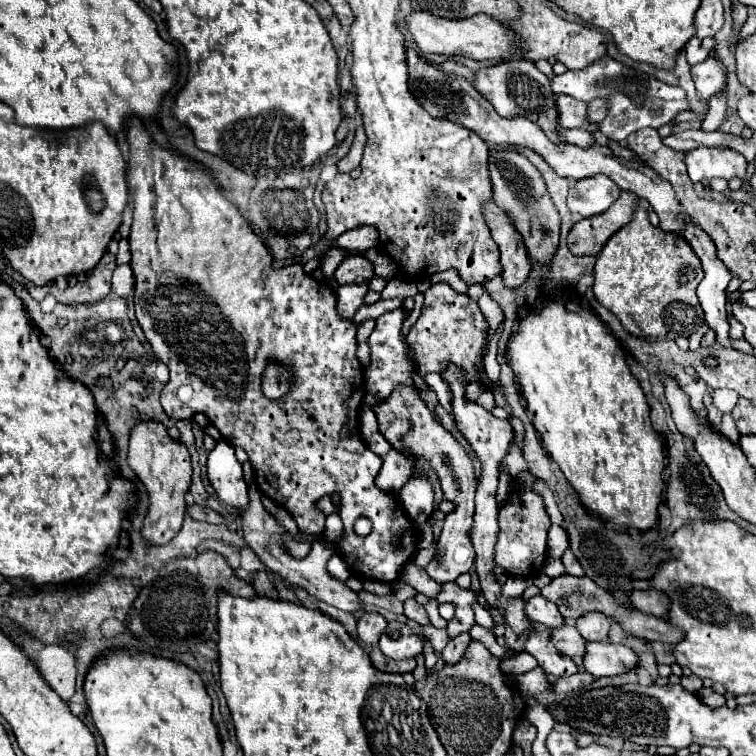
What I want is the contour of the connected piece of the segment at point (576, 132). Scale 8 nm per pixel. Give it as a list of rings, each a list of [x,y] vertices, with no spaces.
[[[561,129],[559,131],[561,137],[567,141],[567,143],[575,143],[575,145],[583,145],[583,147],[589,147],[595,139],[593,135],[589,135],[585,129]]]

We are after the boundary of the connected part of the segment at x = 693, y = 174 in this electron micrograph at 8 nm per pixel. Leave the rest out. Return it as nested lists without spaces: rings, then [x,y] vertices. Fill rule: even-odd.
[[[699,147],[685,153],[687,173],[693,183],[723,177],[745,177],[747,175],[747,161],[735,149],[719,149],[719,147]]]

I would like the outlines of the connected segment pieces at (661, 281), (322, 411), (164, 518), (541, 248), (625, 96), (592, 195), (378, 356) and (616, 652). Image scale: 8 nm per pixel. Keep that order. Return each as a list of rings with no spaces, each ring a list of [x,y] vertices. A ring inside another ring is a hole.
[[[635,207],[631,221],[623,225],[605,243],[603,251],[595,261],[593,293],[603,307],[607,307],[611,313],[619,317],[619,321],[631,335],[653,337],[653,339],[677,339],[677,337],[689,337],[705,323],[705,313],[695,293],[701,279],[703,279],[703,267],[691,245],[683,237],[651,225],[647,211],[643,207]]]
[[[133,119],[129,123],[127,129],[127,145],[131,151],[131,161],[129,161],[129,173],[127,173],[127,181],[129,181],[129,195],[133,199],[133,225],[131,225],[131,235],[129,235],[129,247],[131,247],[131,269],[135,275],[135,315],[137,321],[149,341],[149,345],[153,347],[155,355],[159,361],[163,361],[169,371],[169,383],[163,387],[161,391],[161,405],[165,409],[165,413],[173,419],[191,419],[195,413],[205,413],[209,417],[209,421],[221,431],[223,439],[235,447],[243,447],[249,455],[249,461],[255,469],[255,481],[261,489],[263,495],[267,495],[269,499],[277,501],[279,505],[283,505],[289,515],[295,519],[299,533],[295,535],[295,541],[307,541],[309,537],[315,537],[317,541],[323,541],[325,537],[325,513],[317,507],[317,501],[325,495],[331,493],[339,493],[341,495],[341,521],[343,521],[343,533],[337,539],[335,547],[341,553],[341,557],[345,559],[349,571],[353,577],[357,579],[373,579],[373,581],[381,581],[381,583],[393,583],[395,579],[399,579],[403,565],[407,561],[413,559],[413,555],[417,553],[417,527],[415,523],[411,523],[411,519],[405,515],[401,503],[397,497],[393,497],[391,493],[379,489],[375,485],[375,477],[381,471],[383,459],[373,453],[367,443],[361,439],[359,433],[359,409],[363,405],[363,395],[365,395],[365,387],[363,387],[363,367],[355,355],[357,351],[357,325],[353,321],[343,319],[337,313],[337,295],[335,291],[325,283],[325,281],[315,281],[309,273],[303,271],[301,263],[295,265],[287,265],[280,269],[273,267],[273,257],[269,253],[269,249],[265,247],[265,243],[253,233],[251,225],[243,219],[243,215],[237,211],[237,207],[233,203],[229,203],[223,193],[219,191],[217,179],[211,175],[211,171],[207,171],[205,167],[199,167],[199,163],[189,161],[183,155],[177,155],[173,151],[167,151],[163,147],[159,147],[151,135],[145,131],[143,123]],[[269,363],[277,363],[283,367],[291,367],[293,371],[293,383],[291,389],[281,397],[281,399],[267,399],[261,391],[261,379],[263,379],[263,371]],[[357,517],[369,517],[373,523],[373,531],[365,537],[355,535],[353,531],[353,523]]]
[[[141,419],[131,429],[129,439],[129,465],[145,485],[151,505],[143,525],[143,539],[149,543],[167,543],[171,541],[179,527],[183,525],[185,515],[185,493],[191,485],[191,457],[187,447],[173,439],[167,427],[157,419]]]
[[[505,149],[505,151],[493,151],[489,155],[489,173],[493,181],[493,201],[521,233],[527,255],[541,265],[551,265],[551,259],[559,249],[561,215],[553,205],[537,167],[517,151]]]
[[[609,55],[597,59],[595,63],[591,63],[585,69],[573,71],[567,69],[561,75],[553,75],[551,77],[551,89],[553,93],[563,93],[563,95],[571,95],[577,101],[589,103],[595,97],[605,97],[609,101],[609,109],[605,119],[599,123],[599,131],[607,137],[607,139],[615,139],[615,141],[623,141],[627,139],[627,135],[631,135],[633,131],[639,131],[643,127],[653,127],[659,129],[661,125],[669,123],[677,113],[687,109],[687,101],[685,101],[685,91],[681,87],[673,87],[667,85],[647,73],[635,71],[615,59],[611,59]]]
[[[597,175],[579,179],[569,189],[567,205],[571,213],[577,213],[579,217],[595,217],[605,213],[615,203],[617,197],[619,197],[617,183],[611,181],[607,175]]]
[[[397,307],[393,311],[383,313],[377,319],[377,325],[373,329],[373,333],[369,335],[369,349],[371,349],[371,363],[369,367],[365,367],[365,381],[367,381],[367,391],[375,397],[377,403],[383,403],[391,397],[391,393],[395,391],[395,387],[399,385],[407,385],[413,387],[413,373],[415,367],[409,359],[409,345],[403,339],[403,321],[409,317],[409,311],[403,307]]]
[[[587,643],[587,655],[583,657],[585,669],[593,677],[617,677],[639,667],[639,657],[625,645],[611,643]]]

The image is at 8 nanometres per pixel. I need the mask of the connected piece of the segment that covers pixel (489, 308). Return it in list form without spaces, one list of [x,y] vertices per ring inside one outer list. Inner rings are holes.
[[[483,291],[483,293],[481,293],[481,297],[479,297],[479,307],[481,307],[481,311],[485,313],[485,317],[487,317],[487,321],[489,321],[489,339],[491,339],[493,333],[497,331],[499,323],[503,321],[503,309],[501,309],[501,305],[489,295],[489,291]]]

